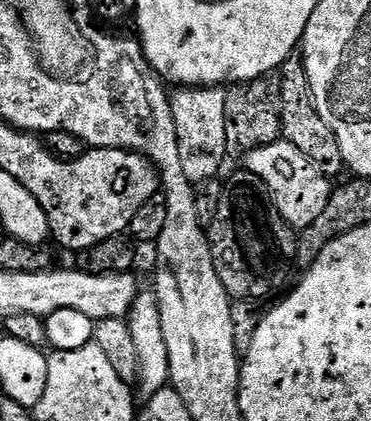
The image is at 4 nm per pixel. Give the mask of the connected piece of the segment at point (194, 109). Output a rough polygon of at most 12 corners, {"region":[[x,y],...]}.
{"region":[[227,88],[170,93],[185,178],[203,186],[229,160]]}

